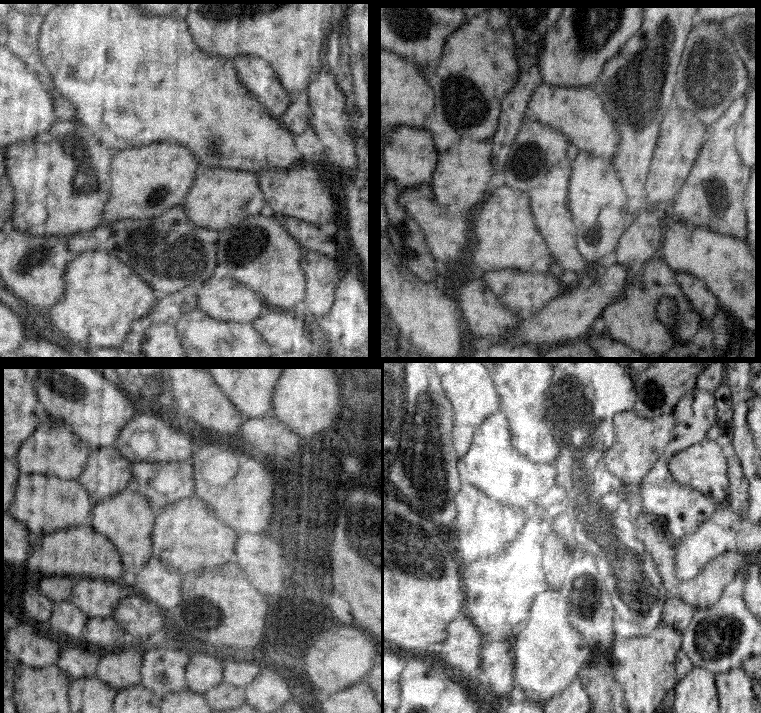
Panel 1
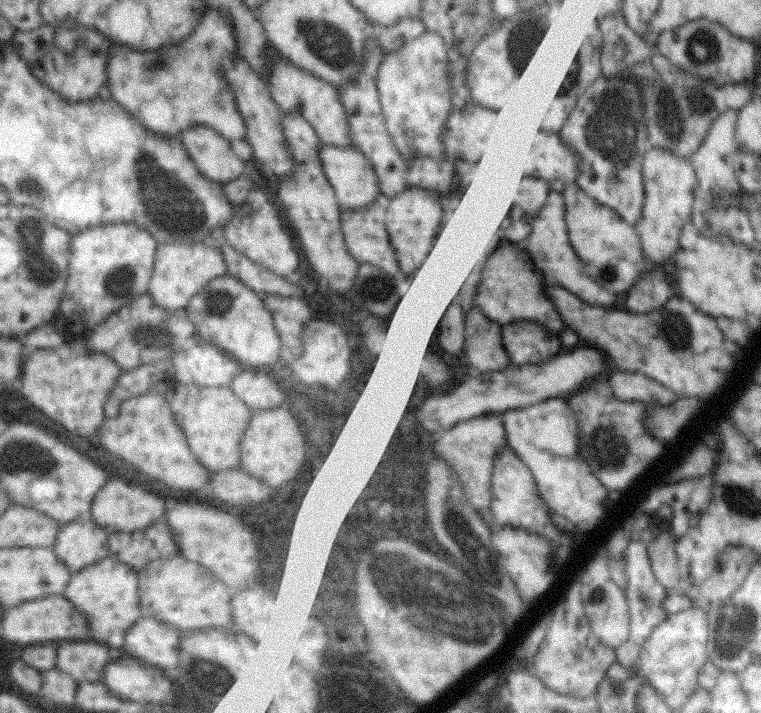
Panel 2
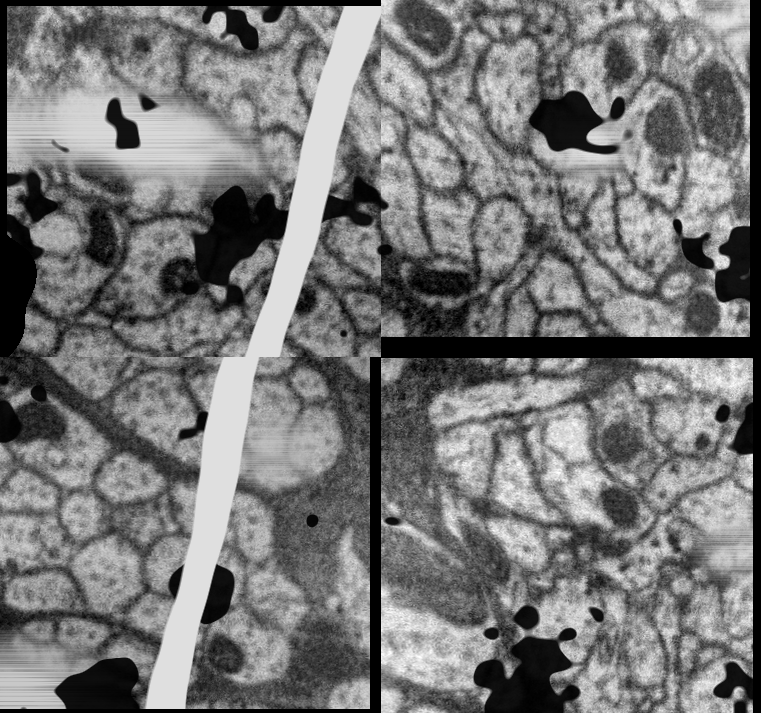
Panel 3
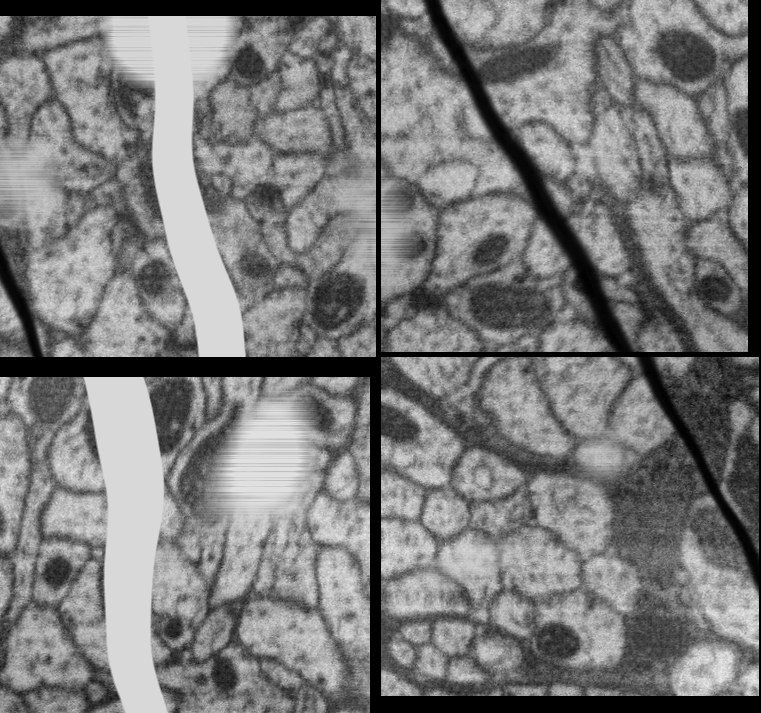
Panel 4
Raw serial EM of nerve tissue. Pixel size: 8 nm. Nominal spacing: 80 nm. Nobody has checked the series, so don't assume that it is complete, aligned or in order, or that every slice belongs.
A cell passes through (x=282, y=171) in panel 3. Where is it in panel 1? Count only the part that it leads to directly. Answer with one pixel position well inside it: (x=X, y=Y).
(x=255, y=74)

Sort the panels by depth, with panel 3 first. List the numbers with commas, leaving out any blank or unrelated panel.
3, 2, 4, 1

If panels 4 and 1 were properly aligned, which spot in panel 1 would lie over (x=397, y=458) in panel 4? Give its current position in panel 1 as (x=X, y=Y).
(x=57, y=414)

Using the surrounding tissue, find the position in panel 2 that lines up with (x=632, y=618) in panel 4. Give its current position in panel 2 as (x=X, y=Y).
(x=324, y=677)

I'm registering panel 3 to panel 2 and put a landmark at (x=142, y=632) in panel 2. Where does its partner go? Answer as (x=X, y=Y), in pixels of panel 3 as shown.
(x=150, y=610)

